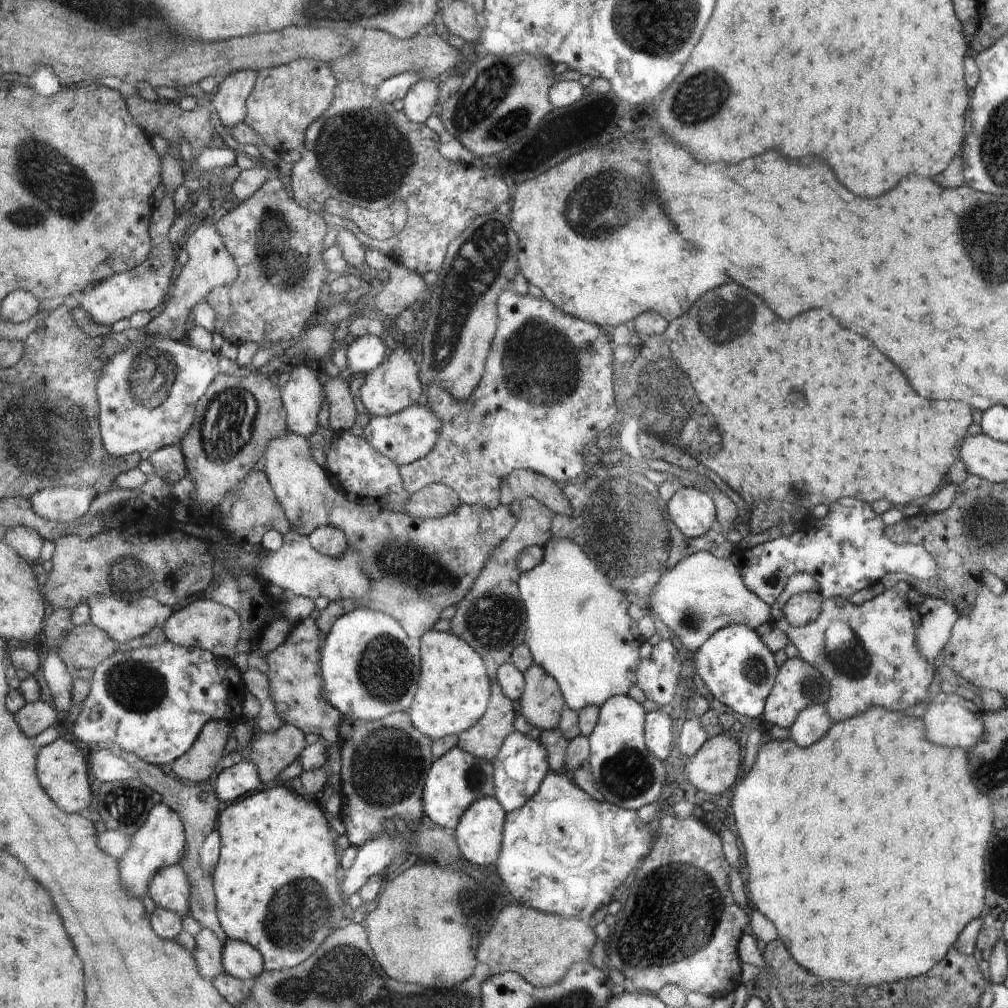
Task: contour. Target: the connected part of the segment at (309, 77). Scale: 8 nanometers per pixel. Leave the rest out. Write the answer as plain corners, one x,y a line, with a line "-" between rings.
297,59
270,68
270,70
260,70
260,72
257,72
254,89
246,100
247,112
244,123
254,128
260,134
260,138
264,140
264,145
274,149
278,154
286,150
302,149
308,126
328,110
337,84
338,82
334,79
328,64
320,62
320,60

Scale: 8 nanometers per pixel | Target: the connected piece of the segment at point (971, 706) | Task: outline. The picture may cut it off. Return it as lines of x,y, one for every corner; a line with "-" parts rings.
938,692
934,700
930,702
928,710
922,714
926,738
932,740
936,746
954,747
967,750
980,742
984,735
984,715
985,710
978,701
965,700
957,694
946,694

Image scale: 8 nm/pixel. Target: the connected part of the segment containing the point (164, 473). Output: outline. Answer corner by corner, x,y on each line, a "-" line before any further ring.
182,446
164,448
153,453
149,460
156,466
158,475
172,485
190,476

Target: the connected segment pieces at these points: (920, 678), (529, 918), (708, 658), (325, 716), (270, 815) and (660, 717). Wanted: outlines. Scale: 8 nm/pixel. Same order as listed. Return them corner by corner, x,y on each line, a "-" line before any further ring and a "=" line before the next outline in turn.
806,573
792,574
779,599
770,605
772,620
776,627
778,626
786,634
790,643
794,644
798,650
799,658
810,663
816,670
820,670
820,674
831,684
830,697
825,706
834,724
860,716
870,710
872,706
880,706
880,708
898,712
918,706
918,702
928,698
928,690
933,676
939,672
941,667
939,664
928,662
920,654
920,650
916,646
915,613
910,610
908,604
904,604
904,598
900,598
896,590
885,590
872,600
860,605
852,604
841,597
830,597
829,600
822,602
820,614
811,624
806,624
801,628
788,624
788,620
784,617
785,603
798,593
813,590
815,587
810,575
=
508,904
496,922
496,930
481,939
475,957
486,964
491,976
504,971
517,972
531,986
548,987
556,985
572,964
588,962
590,950
596,942
594,930
584,924
580,918
564,918
558,914
549,914
524,908
520,904
=
730,625
712,634
711,638
691,657
695,673
700,676
714,699
742,716
756,718
764,712
764,702
774,688
776,664
766,644
762,644
756,630
745,625
=
308,617
292,625
286,642
282,642
265,660
268,662
268,680
270,680
270,694
274,708
283,724
296,726
306,736
314,734
327,745
339,743
340,711
328,706
322,696
322,680
320,674
320,652
318,652
318,630
314,620
=
284,786
250,794
221,812
221,860
214,875
219,916
226,938
248,942
263,956
267,971
293,969
324,943
328,934
343,926
344,898
338,886
338,858
322,810
=
648,712
647,715
647,749
655,758
664,762
670,754
672,746
672,734
670,734
672,722
662,712

